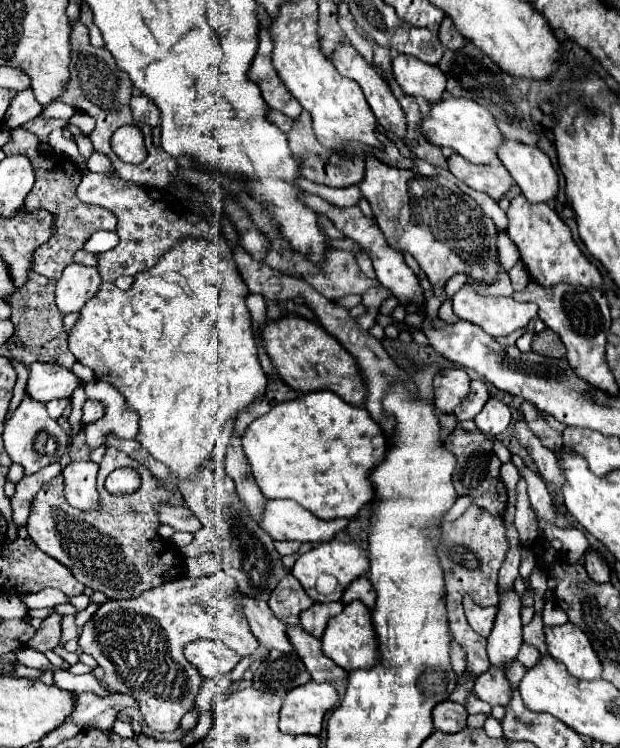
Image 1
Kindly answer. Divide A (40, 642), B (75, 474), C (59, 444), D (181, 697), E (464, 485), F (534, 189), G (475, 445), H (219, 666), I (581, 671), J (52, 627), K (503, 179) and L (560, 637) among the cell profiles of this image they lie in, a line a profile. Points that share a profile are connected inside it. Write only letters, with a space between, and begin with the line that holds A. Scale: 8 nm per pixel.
A J
B
C
D
E G
F
H
I L
K

